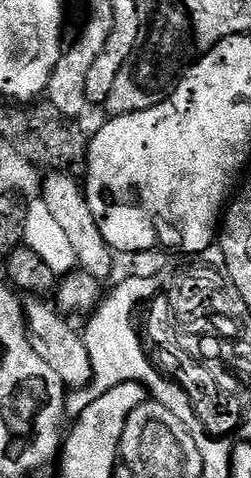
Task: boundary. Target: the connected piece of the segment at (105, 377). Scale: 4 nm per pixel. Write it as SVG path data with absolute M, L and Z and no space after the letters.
M115 288L111 295L106 296L96 309L90 314L83 338L86 343L86 350L89 351L90 365L93 367L93 375L90 383L83 389L76 389L66 394L66 407L64 412L68 418L74 419L85 411L94 400L101 395L111 391L121 383L137 382L145 386L150 398L163 407L168 408L177 419L184 423L187 430L193 437L200 437L201 427L197 427L193 415L191 415L190 397L180 388L178 383L165 383L155 374L156 366L147 359L143 345L138 337L137 329L128 322L129 304L132 301L132 294L123 293L122 289Z

